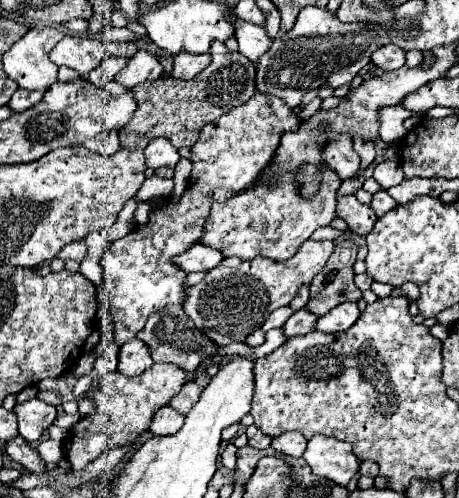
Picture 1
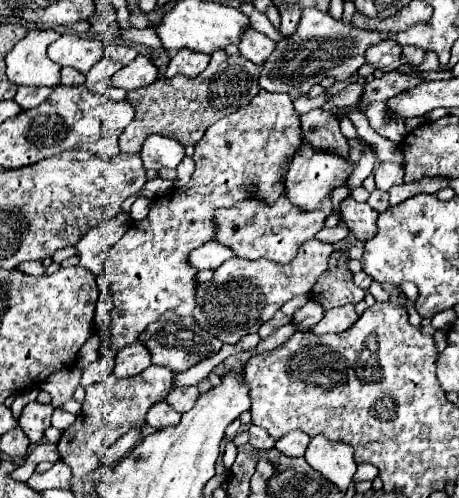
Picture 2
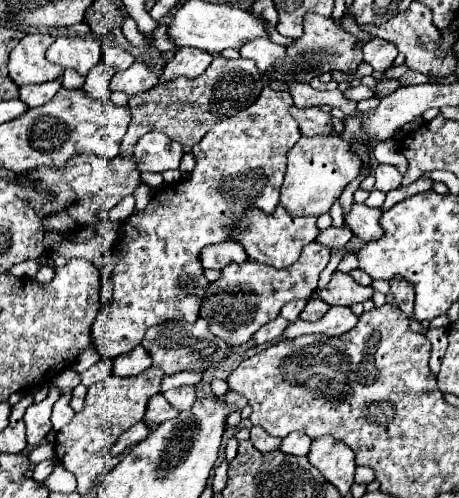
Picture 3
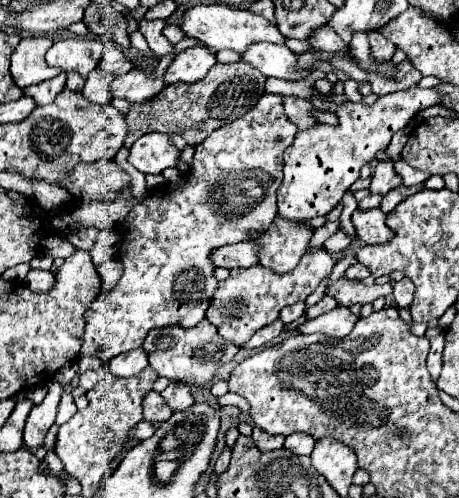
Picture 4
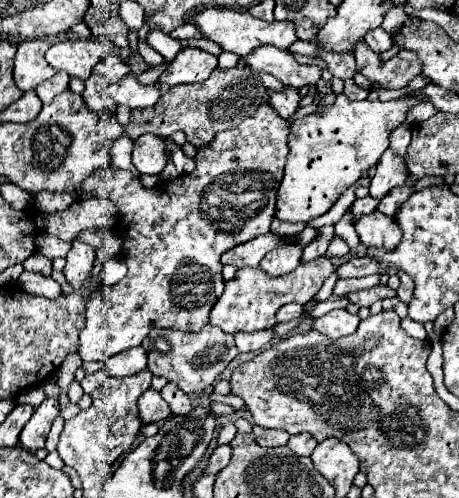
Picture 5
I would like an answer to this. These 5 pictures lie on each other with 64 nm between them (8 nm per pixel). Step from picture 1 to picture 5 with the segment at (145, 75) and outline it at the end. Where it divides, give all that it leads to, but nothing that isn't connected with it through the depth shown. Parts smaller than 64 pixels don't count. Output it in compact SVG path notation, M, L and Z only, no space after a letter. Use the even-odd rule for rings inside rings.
M124 76L122 80L108 86L108 94L116 104L128 104L130 108L148 108L154 106L162 96L162 86L156 84L140 84L134 76Z

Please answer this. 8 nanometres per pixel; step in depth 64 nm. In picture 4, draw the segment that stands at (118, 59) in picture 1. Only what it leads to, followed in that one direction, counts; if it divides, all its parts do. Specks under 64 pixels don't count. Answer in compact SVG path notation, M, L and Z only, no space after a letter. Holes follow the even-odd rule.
M94 68L86 78L82 94L86 100L90 100L94 104L112 104L110 84L112 84L112 76L108 72L104 72L102 68Z

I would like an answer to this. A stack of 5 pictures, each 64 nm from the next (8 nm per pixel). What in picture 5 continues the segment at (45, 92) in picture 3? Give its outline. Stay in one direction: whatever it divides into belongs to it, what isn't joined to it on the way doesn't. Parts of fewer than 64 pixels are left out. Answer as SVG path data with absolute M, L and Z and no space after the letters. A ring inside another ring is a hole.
M58 72L58 74L52 76L50 80L46 80L44 84L38 84L38 86L34 88L34 92L36 92L38 98L42 100L42 104L50 104L50 100L52 100L56 94L68 90L68 80L70 80L70 76L68 76L66 72Z

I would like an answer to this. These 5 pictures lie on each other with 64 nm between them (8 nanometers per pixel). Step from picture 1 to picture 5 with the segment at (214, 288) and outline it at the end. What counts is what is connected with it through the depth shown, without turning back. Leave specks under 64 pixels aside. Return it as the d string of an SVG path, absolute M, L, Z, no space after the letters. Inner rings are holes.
M320 256L312 262L302 262L294 272L278 278L268 276L266 272L262 272L262 268L240 268L236 276L224 284L224 292L210 312L210 324L222 328L226 334L250 334L256 330L266 330L276 322L276 312L280 306L290 302L306 304L334 270L336 268L332 260L326 256Z

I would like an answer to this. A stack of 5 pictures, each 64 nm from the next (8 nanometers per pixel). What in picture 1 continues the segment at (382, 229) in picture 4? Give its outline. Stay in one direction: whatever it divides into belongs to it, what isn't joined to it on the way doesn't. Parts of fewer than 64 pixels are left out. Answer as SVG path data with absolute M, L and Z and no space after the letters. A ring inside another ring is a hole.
M354 194L338 196L336 202L338 202L336 204L336 216L342 218L350 226L352 232L362 234L362 236L372 232L372 226L376 222L376 214L372 212L370 206L360 204Z

